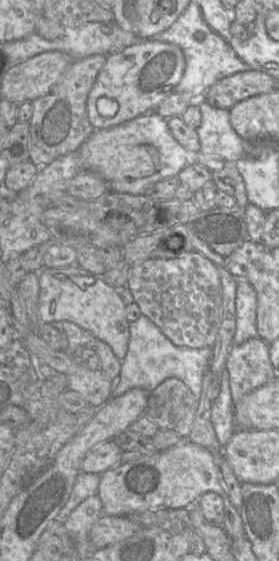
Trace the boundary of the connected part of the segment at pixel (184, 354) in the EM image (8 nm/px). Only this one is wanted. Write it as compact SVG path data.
M143 314L129 324L128 351L121 361L121 371L114 382L110 398L116 398L133 388L152 392L167 378L180 379L199 399L202 379L213 357L212 347L189 348L174 345L161 330Z

